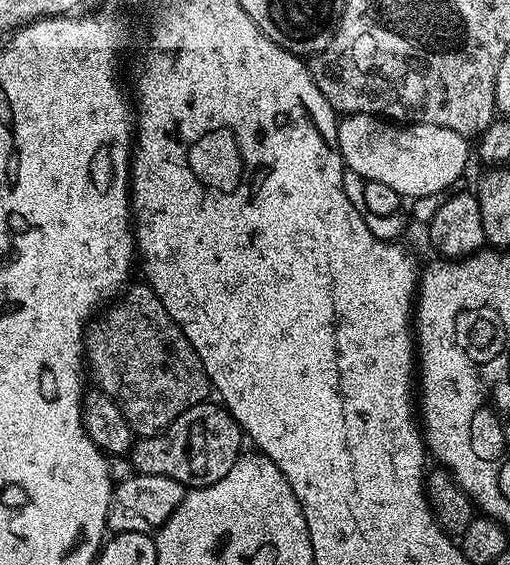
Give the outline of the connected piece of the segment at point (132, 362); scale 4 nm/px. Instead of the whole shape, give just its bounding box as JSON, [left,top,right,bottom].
[84,285,209,435]

